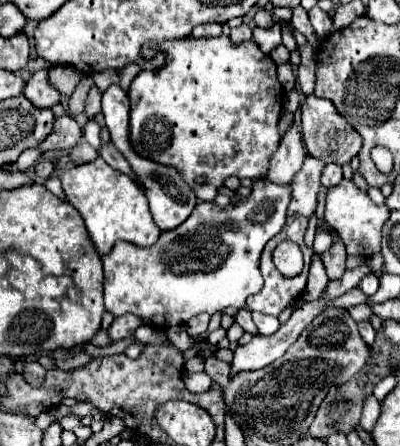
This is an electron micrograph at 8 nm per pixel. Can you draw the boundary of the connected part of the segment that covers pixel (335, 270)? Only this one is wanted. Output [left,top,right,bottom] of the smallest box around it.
[317,219,347,279]

